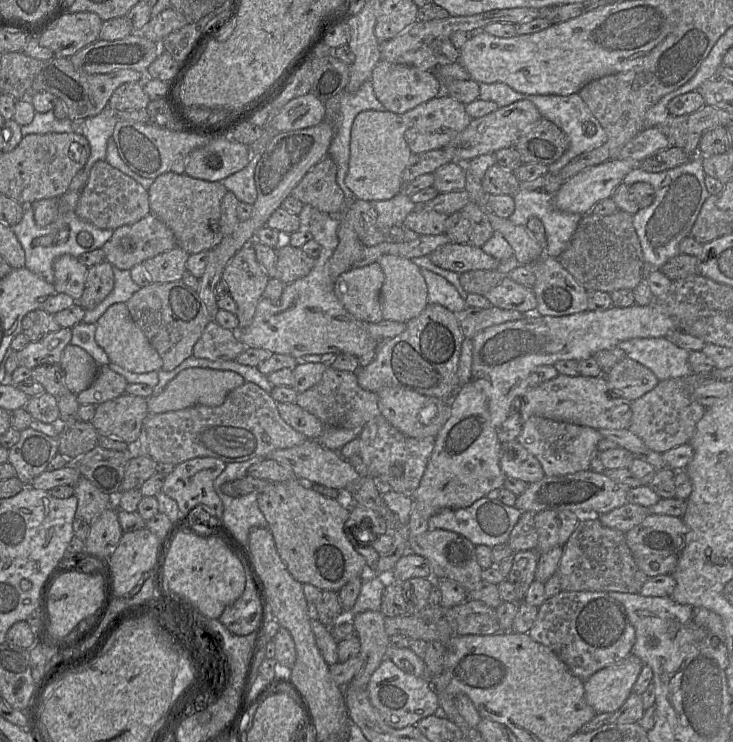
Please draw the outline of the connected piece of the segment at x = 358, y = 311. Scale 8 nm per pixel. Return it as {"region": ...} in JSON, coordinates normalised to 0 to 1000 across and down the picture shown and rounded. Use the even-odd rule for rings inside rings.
{"region":[[[513,352],[503,357],[477,361],[456,379],[456,392],[469,415],[494,434],[523,431],[518,394],[524,368]]]}

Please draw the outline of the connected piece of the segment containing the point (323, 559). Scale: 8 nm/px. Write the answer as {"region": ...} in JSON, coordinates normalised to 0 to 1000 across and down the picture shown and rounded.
{"region":[[[407,646],[372,651],[352,666],[352,683],[372,721],[378,744],[402,782],[424,787],[438,796],[462,798],[476,783],[501,774],[499,755],[484,741],[479,722],[471,713],[471,704],[477,695],[477,678],[471,671],[441,668],[427,660],[423,652]]]}

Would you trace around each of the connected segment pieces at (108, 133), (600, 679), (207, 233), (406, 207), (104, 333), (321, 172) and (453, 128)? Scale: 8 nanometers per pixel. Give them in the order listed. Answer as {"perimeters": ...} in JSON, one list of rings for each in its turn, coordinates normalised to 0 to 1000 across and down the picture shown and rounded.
{"perimeters":[[[[145,144],[131,156],[116,159],[112,163],[98,163],[102,177],[113,181],[123,193],[123,212],[113,225],[117,233],[123,233],[132,217],[143,216],[147,189],[153,185],[161,159],[156,147]]],[[[859,881],[847,892],[821,900],[797,919],[798,945],[813,960],[839,960],[862,933],[879,895]]],[[[228,232],[210,241],[202,256],[206,287],[233,309],[240,330],[258,342],[289,337],[304,322],[300,311],[302,271],[310,257],[300,244]]],[[[547,257],[529,270],[505,271],[514,286],[514,306],[524,317],[524,326],[525,319],[529,318],[529,310],[535,305],[550,305],[554,292],[570,278],[561,271],[559,264],[554,259]]],[[[157,408],[131,434],[131,462],[146,476],[150,489],[183,503],[199,503],[221,497],[222,487],[203,462],[194,445],[180,431],[171,408]]],[[[445,210],[419,232],[405,251],[400,253],[396,264],[450,290],[465,290],[472,284],[472,267],[460,248],[458,235],[458,220],[450,210]]],[[[606,124],[555,150],[546,158],[551,168],[554,191],[563,208],[610,198],[644,162],[636,151],[636,142]]]]}

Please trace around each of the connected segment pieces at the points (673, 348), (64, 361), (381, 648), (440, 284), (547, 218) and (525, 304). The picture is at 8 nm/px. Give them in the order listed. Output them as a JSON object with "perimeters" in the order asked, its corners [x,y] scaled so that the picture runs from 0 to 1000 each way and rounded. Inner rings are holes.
{"perimeters":[[[[910,454],[865,456],[849,460],[842,465],[854,480],[887,497],[899,513],[928,509],[944,504],[939,489],[940,474],[917,462]]],[[[98,464],[87,469],[80,493],[90,523],[102,532],[124,519],[135,495],[121,476]]],[[[497,823],[482,832],[480,841],[491,864],[492,902],[483,911],[477,923],[501,927],[508,908],[528,884],[532,858],[524,845],[525,830],[520,823]]],[[[580,361],[574,363],[574,368],[583,384],[584,410],[602,411],[621,423],[633,419],[637,408],[613,379]]],[[[708,256],[700,264],[703,283],[693,295],[703,303],[719,306],[722,294],[733,292],[745,314],[742,345],[763,348],[795,291],[761,283],[756,276],[756,263],[741,257]]],[[[688,372],[660,400],[671,412],[704,418],[714,423],[731,420],[733,406],[726,387],[718,387]]]]}

